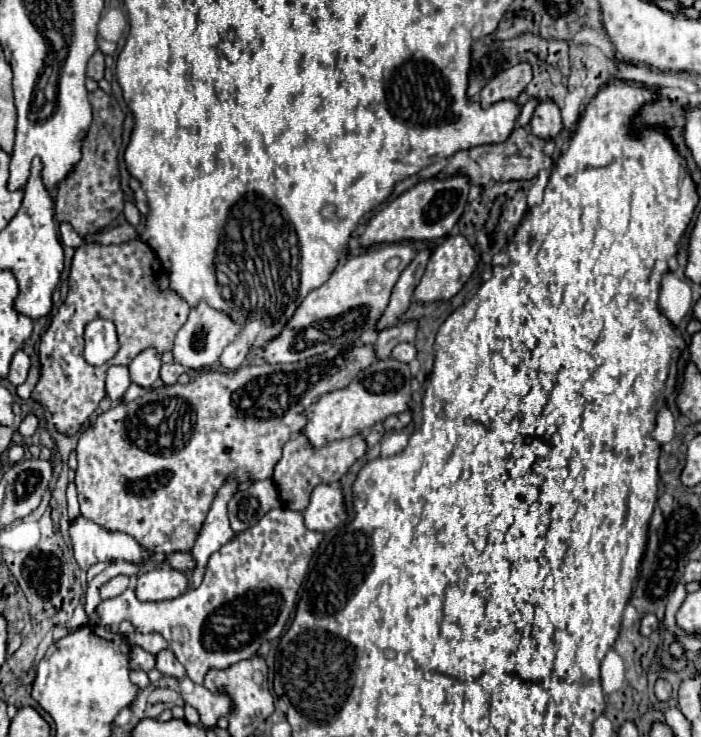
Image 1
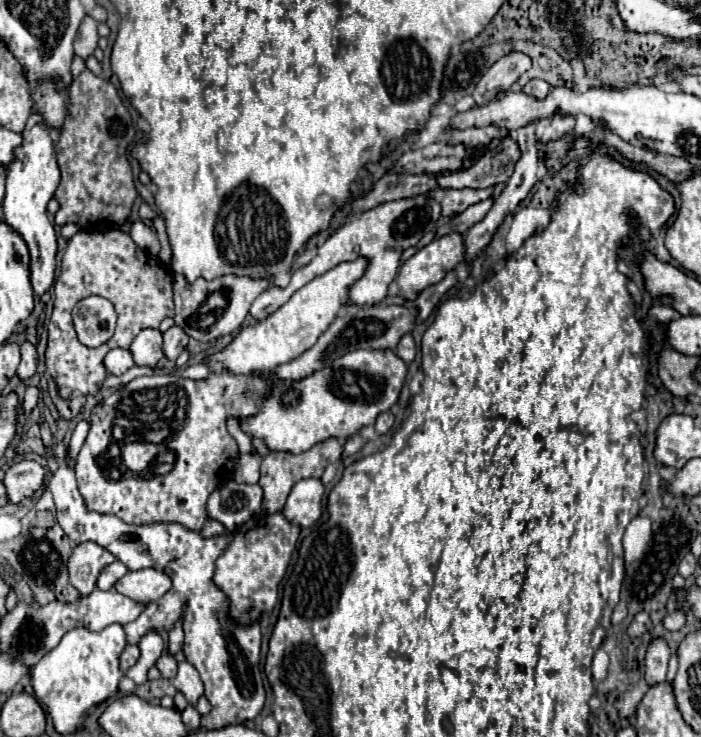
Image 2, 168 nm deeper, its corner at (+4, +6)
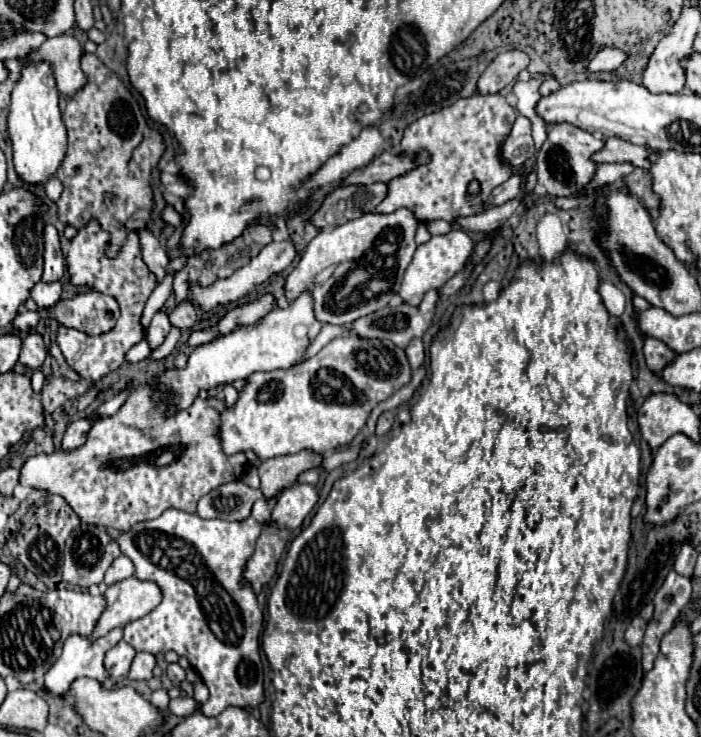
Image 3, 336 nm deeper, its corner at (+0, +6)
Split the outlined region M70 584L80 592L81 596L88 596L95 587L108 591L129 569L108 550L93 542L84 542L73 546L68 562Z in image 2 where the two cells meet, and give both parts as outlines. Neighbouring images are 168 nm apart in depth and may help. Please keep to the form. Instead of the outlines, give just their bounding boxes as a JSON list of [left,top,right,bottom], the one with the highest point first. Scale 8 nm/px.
[[68,542,116,596],[97,559,129,591]]

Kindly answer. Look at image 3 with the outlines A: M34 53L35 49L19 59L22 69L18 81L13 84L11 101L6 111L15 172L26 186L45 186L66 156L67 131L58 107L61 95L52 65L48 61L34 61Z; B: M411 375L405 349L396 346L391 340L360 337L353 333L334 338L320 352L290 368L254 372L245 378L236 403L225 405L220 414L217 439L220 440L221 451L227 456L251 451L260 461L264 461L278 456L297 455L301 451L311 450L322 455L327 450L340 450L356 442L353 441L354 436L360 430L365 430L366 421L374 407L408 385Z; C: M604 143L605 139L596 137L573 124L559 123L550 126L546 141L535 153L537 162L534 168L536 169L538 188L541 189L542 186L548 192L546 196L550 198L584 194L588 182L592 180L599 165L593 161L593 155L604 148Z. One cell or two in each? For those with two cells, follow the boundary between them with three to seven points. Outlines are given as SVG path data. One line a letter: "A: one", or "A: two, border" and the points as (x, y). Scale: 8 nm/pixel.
A: one
B: one
C: one

